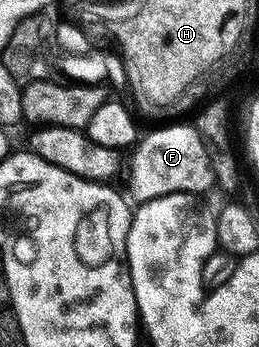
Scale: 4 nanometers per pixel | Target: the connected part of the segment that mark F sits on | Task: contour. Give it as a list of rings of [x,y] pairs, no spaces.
[[[172,122],[169,124],[164,124],[161,126],[164,126],[162,128],[158,128],[146,135],[146,133],[141,137],[141,140],[135,145],[135,148],[133,149],[133,156],[132,156],[132,162],[128,164],[128,170],[130,166],[130,192],[132,194],[131,199],[133,201],[136,201],[137,203],[144,203],[148,202],[154,198],[159,198],[162,195],[168,195],[168,194],[177,194],[177,193],[197,193],[202,194],[203,191],[208,189],[210,186],[213,187],[214,181],[214,168],[211,164],[211,156],[210,152],[206,146],[206,142],[203,140],[203,138],[200,136],[198,129],[195,125],[190,124],[190,126],[186,124],[178,124],[182,122]]]

